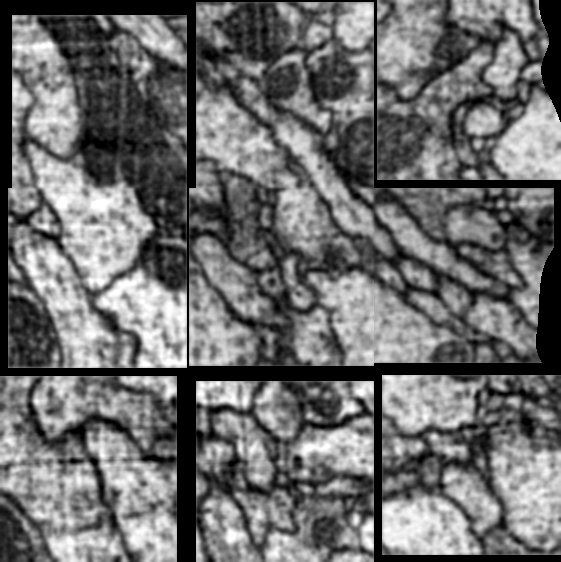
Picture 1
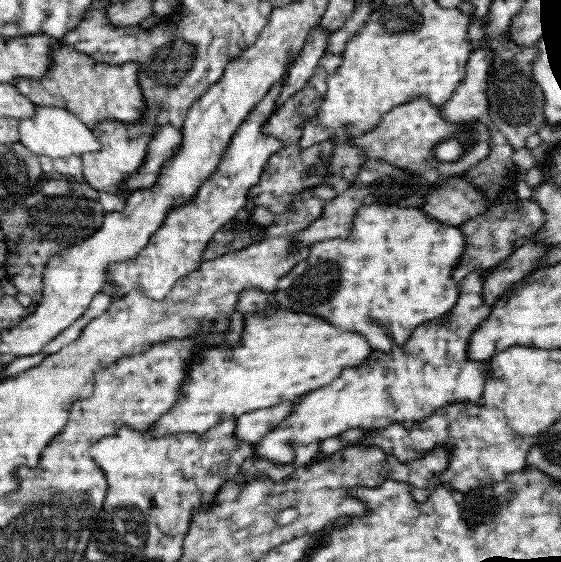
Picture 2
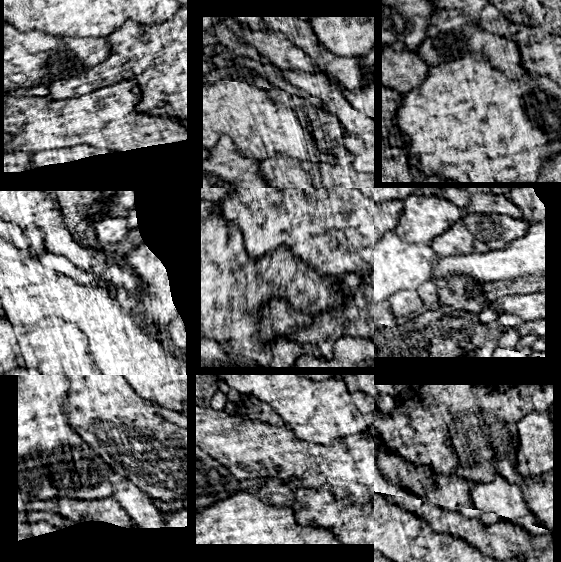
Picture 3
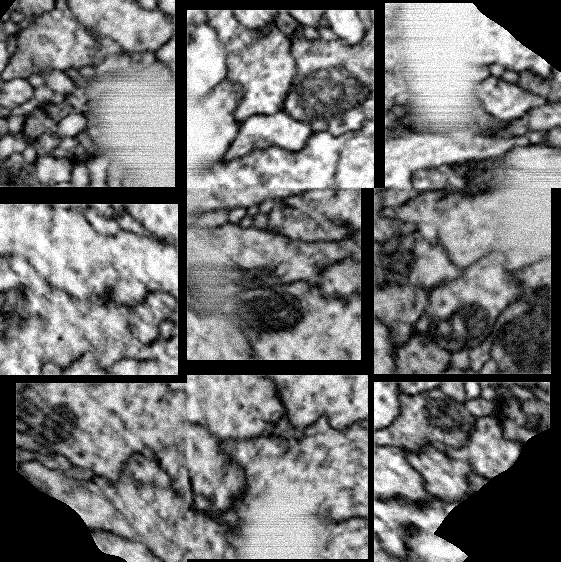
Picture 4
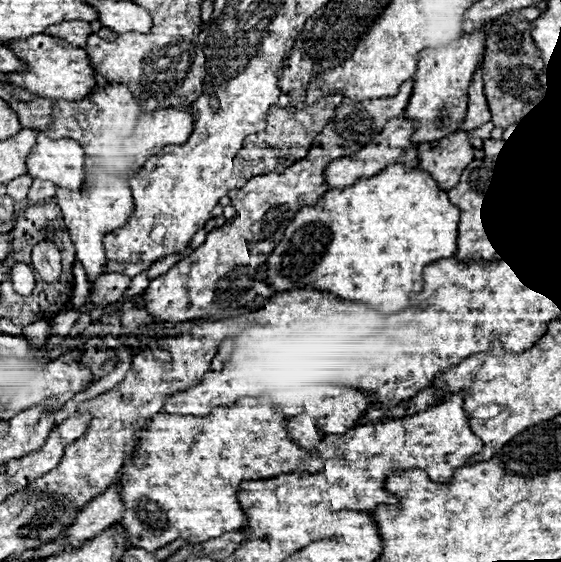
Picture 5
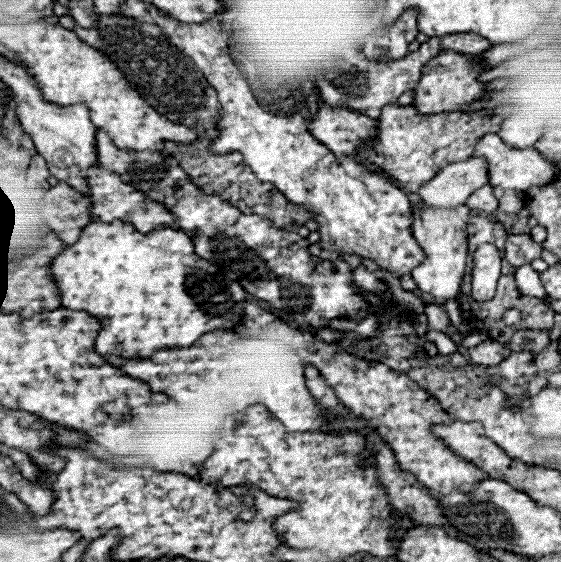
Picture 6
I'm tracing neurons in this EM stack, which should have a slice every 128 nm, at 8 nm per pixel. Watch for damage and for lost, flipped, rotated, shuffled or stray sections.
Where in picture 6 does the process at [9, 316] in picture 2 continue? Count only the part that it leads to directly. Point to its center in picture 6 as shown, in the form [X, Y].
[513, 367]

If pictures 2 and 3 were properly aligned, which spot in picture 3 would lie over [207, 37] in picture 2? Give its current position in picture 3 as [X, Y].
[451, 427]

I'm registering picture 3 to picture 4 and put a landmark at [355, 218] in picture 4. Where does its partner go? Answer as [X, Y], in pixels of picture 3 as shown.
[326, 182]

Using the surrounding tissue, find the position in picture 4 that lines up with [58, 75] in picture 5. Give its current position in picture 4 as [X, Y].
[263, 16]

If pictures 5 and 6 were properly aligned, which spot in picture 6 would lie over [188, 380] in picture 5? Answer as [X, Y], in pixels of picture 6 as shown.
[352, 398]

